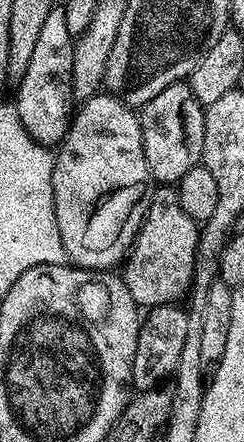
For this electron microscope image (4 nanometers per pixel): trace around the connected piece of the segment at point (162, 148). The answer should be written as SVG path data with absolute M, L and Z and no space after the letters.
M187 81L161 89L161 93L157 93L157 97L153 97L153 101L149 101L138 112L145 161L156 184L178 184L179 179L189 173L189 169L200 166L205 141L204 114L203 104L193 97L193 89Z

